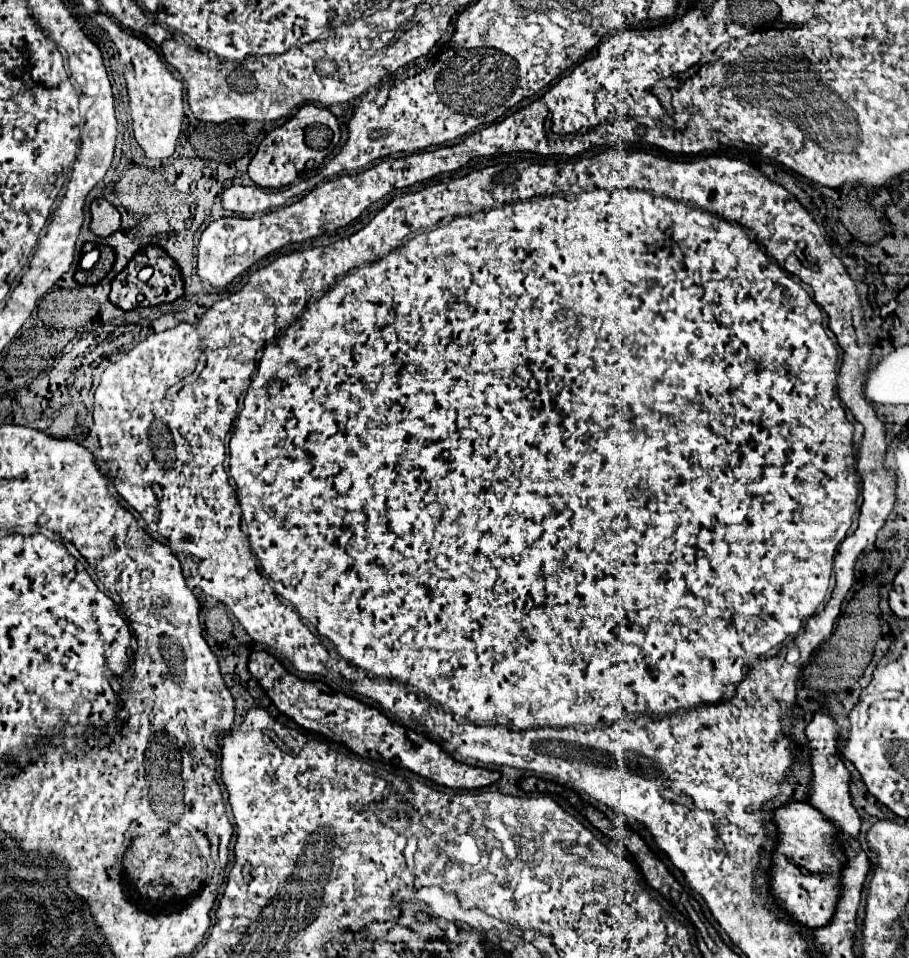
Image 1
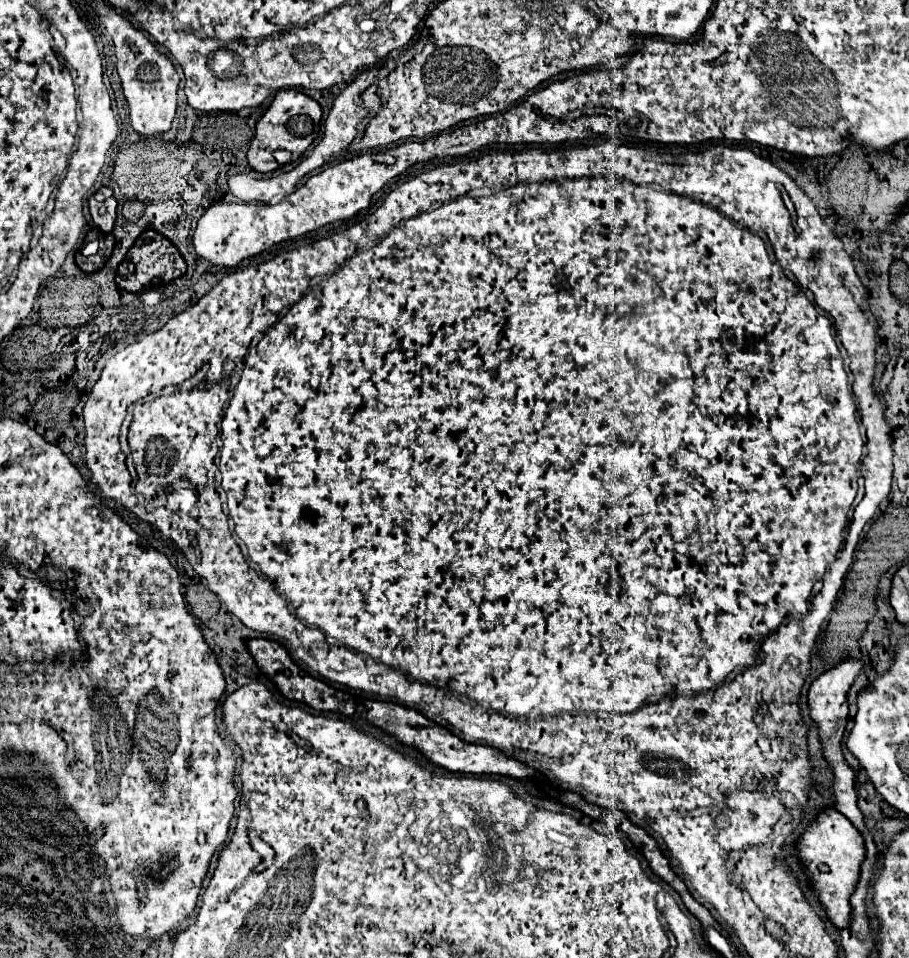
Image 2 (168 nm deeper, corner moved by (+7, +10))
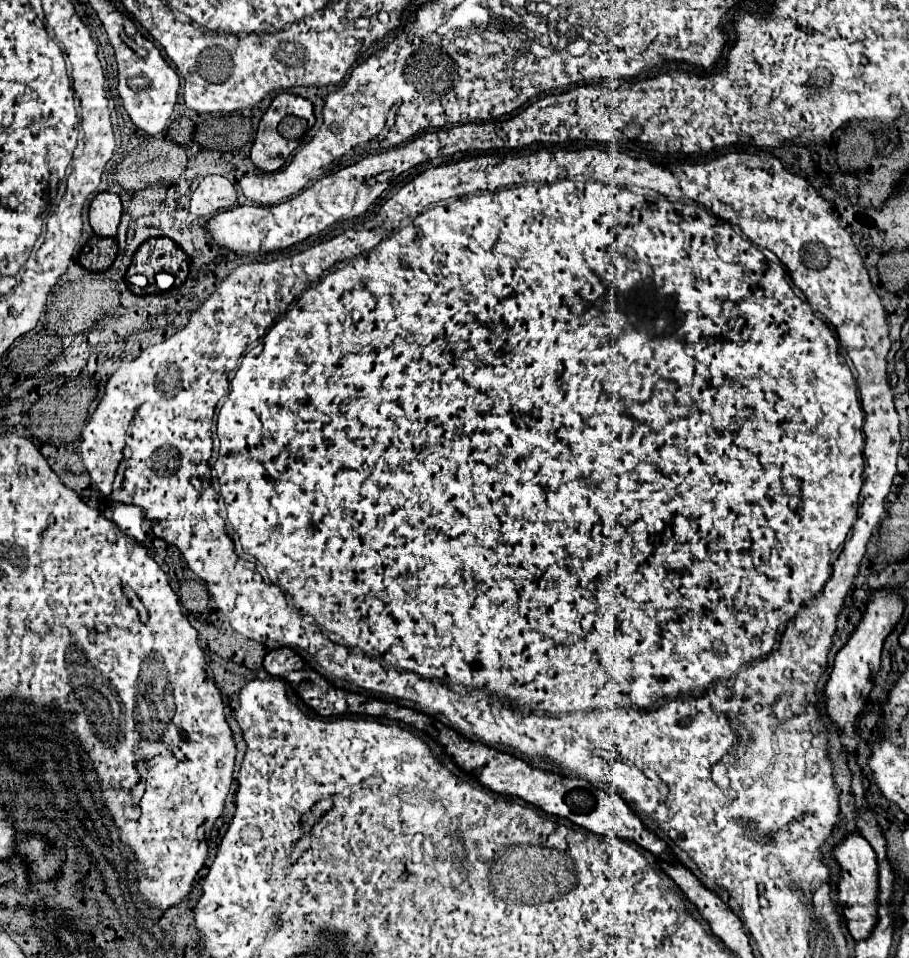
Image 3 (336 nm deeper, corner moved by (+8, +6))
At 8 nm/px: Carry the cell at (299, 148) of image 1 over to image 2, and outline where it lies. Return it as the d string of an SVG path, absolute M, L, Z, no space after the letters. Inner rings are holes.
M296 89L278 91L272 105L268 107L268 111L256 123L254 139L252 139L248 153L246 153L248 165L260 173L268 173L268 171L278 169L280 165L276 163L276 159L272 155L278 149L286 149L286 151L294 153L296 157L300 157L308 149L308 145L312 145L314 135L320 131L320 121L322 121L322 109L312 97L308 97Z

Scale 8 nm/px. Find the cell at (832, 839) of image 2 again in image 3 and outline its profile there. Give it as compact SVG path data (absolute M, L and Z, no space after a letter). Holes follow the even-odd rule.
M847 835L841 845L835 847L835 859L839 861L843 873L839 881L839 903L843 903L843 913L847 919L849 933L855 941L867 939L877 925L879 889L877 889L877 855L873 847L861 835Z

